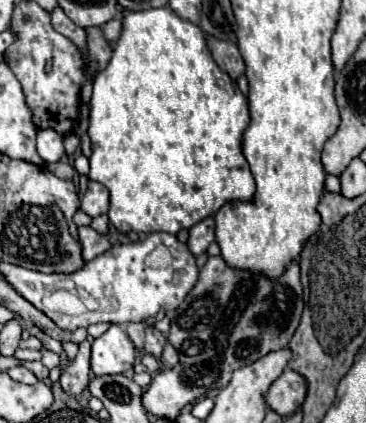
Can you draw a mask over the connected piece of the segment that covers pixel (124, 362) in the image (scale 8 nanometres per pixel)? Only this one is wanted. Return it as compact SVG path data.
M112 325L102 337L92 343L90 369L96 377L130 373L134 367L136 349L120 325Z

